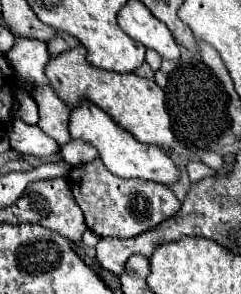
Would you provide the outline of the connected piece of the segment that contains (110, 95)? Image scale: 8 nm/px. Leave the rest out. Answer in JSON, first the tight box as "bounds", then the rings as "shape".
{"bounds":[45,45,189,155],"shape":[[[77,45],[57,57],[51,57],[49,63],[45,65],[45,75],[49,79],[49,85],[63,103],[67,103],[69,107],[77,107],[81,101],[89,101],[99,109],[103,109],[119,127],[129,131],[137,141],[147,145],[169,147],[181,155],[189,153],[183,145],[179,145],[179,141],[171,131],[169,115],[165,109],[165,93],[157,87],[155,81],[137,77],[135,73],[121,75],[121,73],[97,69],[87,63],[85,55],[87,55],[85,47]]]}

